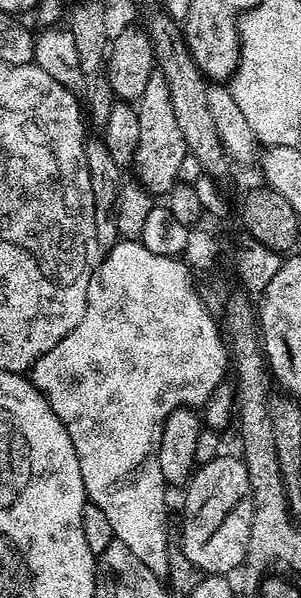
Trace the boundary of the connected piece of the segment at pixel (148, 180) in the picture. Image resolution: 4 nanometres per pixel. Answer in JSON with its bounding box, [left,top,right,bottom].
[133,76,187,196]

